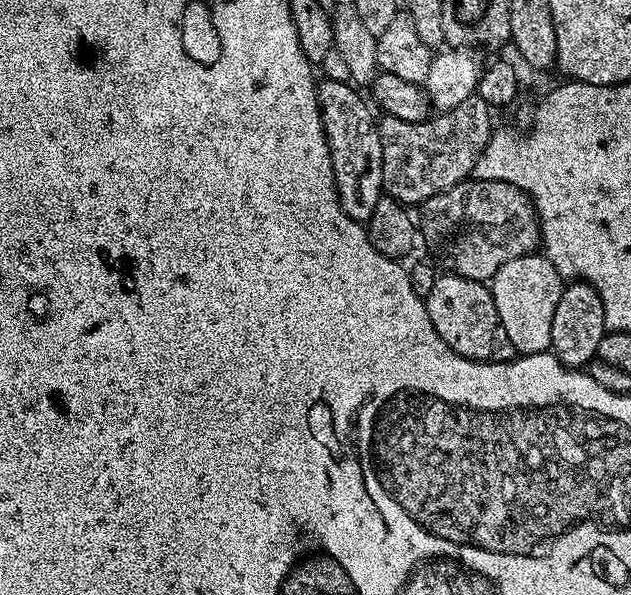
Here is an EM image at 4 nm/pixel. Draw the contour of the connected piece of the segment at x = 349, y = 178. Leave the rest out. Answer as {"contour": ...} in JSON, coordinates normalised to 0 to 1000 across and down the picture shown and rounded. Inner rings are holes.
{"contour":[[[509,133],[501,145],[501,163],[507,173],[513,224],[523,245],[539,345],[555,366],[580,373],[593,360],[593,346],[602,336],[609,314],[605,239],[602,212],[597,197],[590,197],[591,183],[585,170],[577,170],[563,153],[569,155],[556,139],[544,141],[539,134]]]}

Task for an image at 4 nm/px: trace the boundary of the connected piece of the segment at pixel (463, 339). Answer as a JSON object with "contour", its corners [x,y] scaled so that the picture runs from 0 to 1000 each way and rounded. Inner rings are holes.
{"contour":[[[721,461],[693,462],[691,486],[678,496],[672,513],[681,528],[681,541],[688,541],[688,555],[694,555],[700,575],[707,575],[707,582],[713,582],[713,588],[719,588],[719,595],[762,608],[778,607],[792,541],[789,521],[784,519],[783,501],[780,499],[780,486],[769,472]]]}

